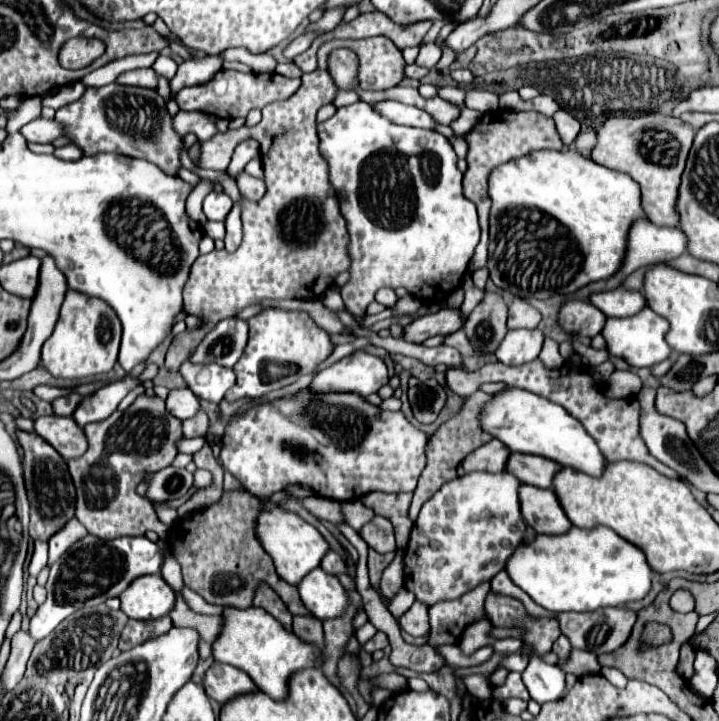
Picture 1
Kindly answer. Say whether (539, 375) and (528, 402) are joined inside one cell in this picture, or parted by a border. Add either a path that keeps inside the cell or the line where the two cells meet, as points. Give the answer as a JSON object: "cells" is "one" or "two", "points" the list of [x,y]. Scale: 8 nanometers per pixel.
{"cells":"two","points":[[508,386],[537,393],[537,395],[553,401],[553,403],[558,403],[568,411]]}

